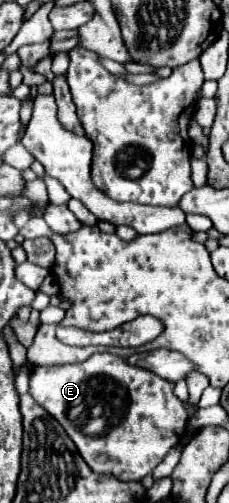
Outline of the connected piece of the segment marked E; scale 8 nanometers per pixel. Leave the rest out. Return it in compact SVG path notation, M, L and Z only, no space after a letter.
M96 353L84 363L34 367L30 375L30 395L64 427L84 461L94 471L112 473L122 481L140 481L144 475L152 473L166 453L178 445L188 425L188 413L182 401L174 395L174 383L110 353Z

